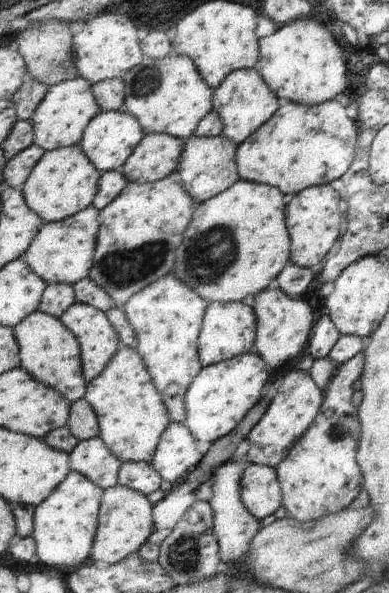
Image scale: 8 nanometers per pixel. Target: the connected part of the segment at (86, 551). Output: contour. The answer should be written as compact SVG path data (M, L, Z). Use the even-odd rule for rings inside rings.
M72 471L54 493L36 507L32 536L35 538L41 563L59 569L77 567L89 559L96 541L104 490L88 476Z

